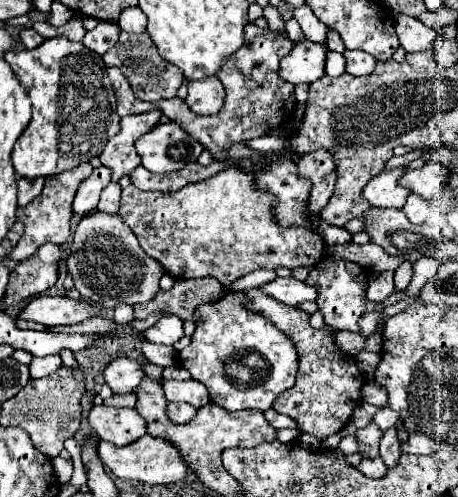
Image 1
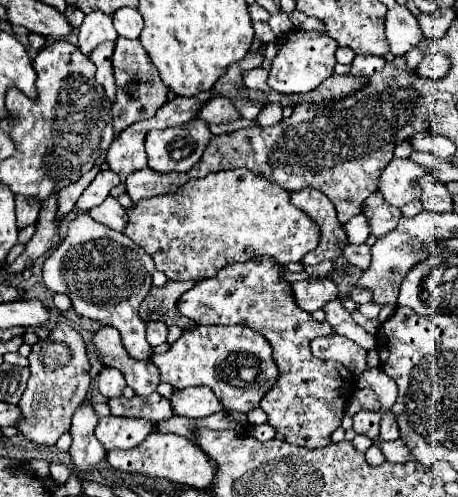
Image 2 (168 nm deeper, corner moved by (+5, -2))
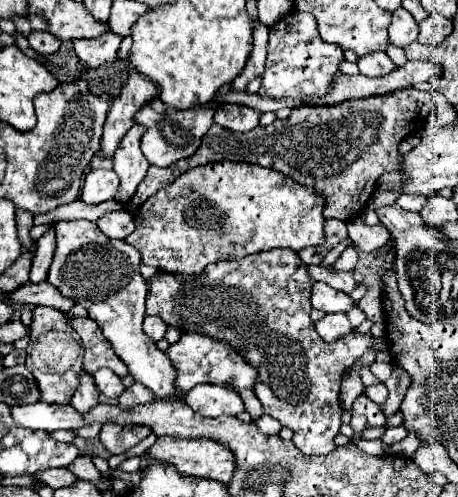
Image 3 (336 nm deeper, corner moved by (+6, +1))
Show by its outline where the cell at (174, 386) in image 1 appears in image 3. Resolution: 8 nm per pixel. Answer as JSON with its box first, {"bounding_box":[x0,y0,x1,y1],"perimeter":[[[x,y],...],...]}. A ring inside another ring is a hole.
{"bounding_box":[184,385,244,417],"perimeter":[[[196,385],[184,395],[184,401],[202,417],[238,415],[240,411],[244,411],[240,395],[218,385]]]}

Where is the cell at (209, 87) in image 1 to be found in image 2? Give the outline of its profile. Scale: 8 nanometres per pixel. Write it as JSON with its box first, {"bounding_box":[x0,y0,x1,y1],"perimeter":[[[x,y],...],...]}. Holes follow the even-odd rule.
{"bounding_box":[199,96,241,124],"perimeter":[[[219,96],[219,98],[213,98],[209,104],[205,104],[201,108],[199,118],[207,120],[209,124],[229,124],[229,122],[239,120],[241,116],[239,116],[235,104],[229,98]]]}

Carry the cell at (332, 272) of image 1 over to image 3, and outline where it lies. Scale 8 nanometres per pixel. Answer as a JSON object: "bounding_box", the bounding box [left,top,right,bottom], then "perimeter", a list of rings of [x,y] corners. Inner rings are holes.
{"bounding_box":[316,313,352,343],"perimeter":[[[328,313],[324,319],[320,319],[316,323],[316,331],[324,341],[330,343],[330,341],[336,341],[342,335],[350,333],[352,327],[350,327],[350,321],[348,321],[346,313]]]}

